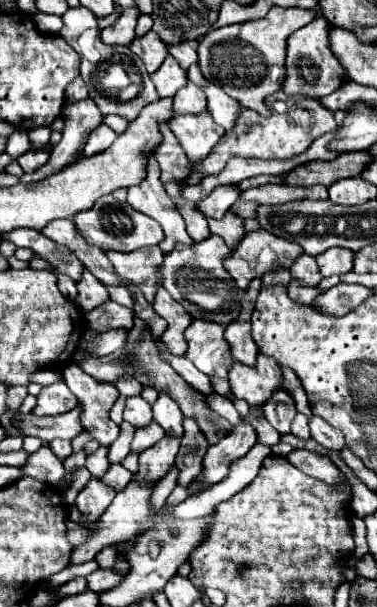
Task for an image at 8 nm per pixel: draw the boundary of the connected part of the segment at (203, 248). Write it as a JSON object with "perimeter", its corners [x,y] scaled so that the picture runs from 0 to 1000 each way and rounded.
{"perimeter":[[[557,386],[546,395],[515,399],[504,405],[499,402],[472,402],[472,405],[462,405],[456,415],[435,418],[435,432],[419,442],[419,448],[430,455],[430,468],[456,484],[456,491],[467,491],[472,498],[488,501],[488,507],[509,517],[509,524],[562,527],[562,530],[578,530],[578,534],[605,537],[637,517],[637,504],[631,507],[578,507],[578,511],[557,514],[557,511],[531,507],[525,501],[515,501],[499,491],[504,481],[546,481],[546,484],[562,484],[562,481],[578,481],[578,478],[615,478],[615,474],[626,474],[626,468],[610,458],[610,451],[589,442],[589,428],[599,422],[610,422],[610,418],[615,418],[615,412],[573,386]]]}

